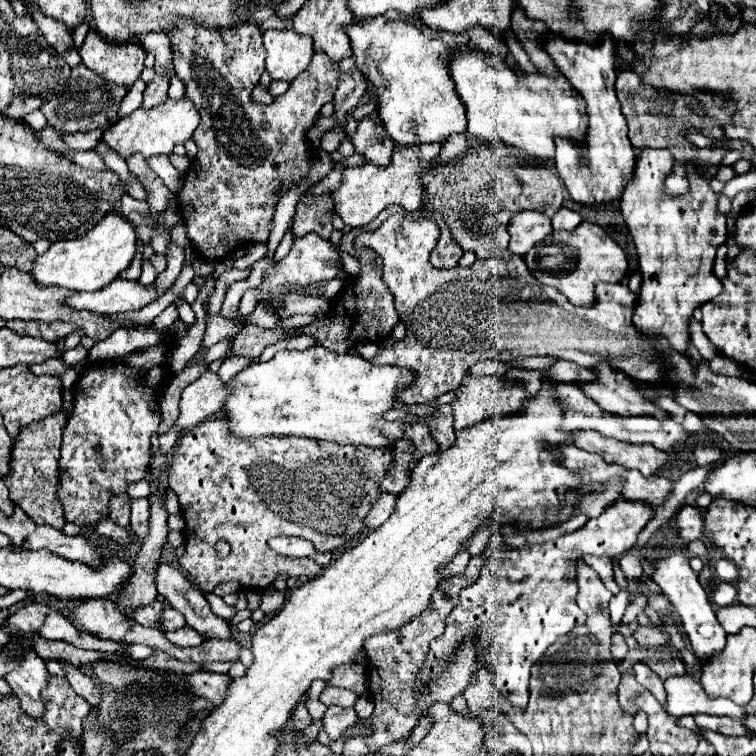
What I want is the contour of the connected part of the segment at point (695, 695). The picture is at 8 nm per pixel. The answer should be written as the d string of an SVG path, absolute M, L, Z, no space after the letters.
M685 674L685 676L673 676L665 680L665 692L667 692L667 712L671 716L687 716L687 714L713 714L713 716L727 716L733 720L745 720L745 708L735 704L729 698L709 698L701 684Z

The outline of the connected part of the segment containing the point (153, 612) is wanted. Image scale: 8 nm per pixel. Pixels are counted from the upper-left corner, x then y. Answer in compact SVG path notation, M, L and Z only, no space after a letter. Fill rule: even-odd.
M155 600L153 604L147 604L147 606L141 606L141 608L137 608L137 610L133 612L133 616L131 616L131 618L133 618L135 622L143 624L143 626L153 626L153 628L157 628L161 610L163 610L163 602Z

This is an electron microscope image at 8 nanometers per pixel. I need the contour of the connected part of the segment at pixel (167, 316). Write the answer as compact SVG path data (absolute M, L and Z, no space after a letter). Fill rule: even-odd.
M169 304L155 320L153 320L153 326L159 328L159 330L167 330L175 320L179 318L179 312L177 312L177 304Z

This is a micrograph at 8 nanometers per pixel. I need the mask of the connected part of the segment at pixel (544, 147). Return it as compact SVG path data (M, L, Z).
M477 50L457 52L449 70L467 110L467 132L471 136L488 142L499 138L539 162L553 160L553 138L567 138L577 148L587 148L583 138L587 136L589 116L585 100L577 90L563 90L545 74L523 74L523 78L517 78L499 56Z

